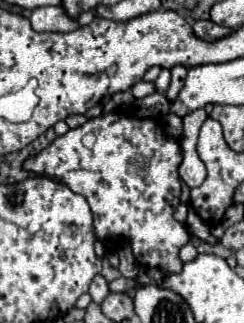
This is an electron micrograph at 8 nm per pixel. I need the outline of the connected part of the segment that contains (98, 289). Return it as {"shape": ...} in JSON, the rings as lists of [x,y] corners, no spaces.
{"shape":[[[96,275],[96,277],[92,279],[92,283],[90,283],[90,291],[88,291],[88,293],[90,293],[90,297],[92,297],[94,303],[102,303],[102,301],[106,299],[106,295],[110,293],[106,279],[104,279],[102,275]]]}

